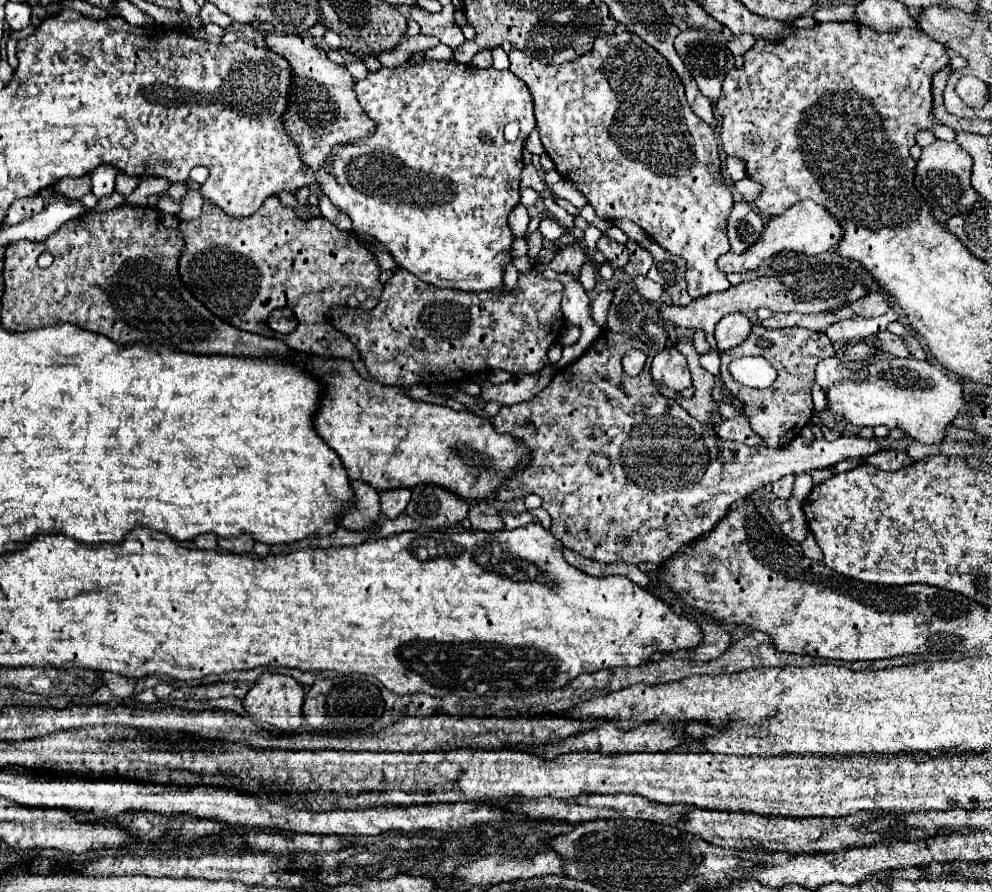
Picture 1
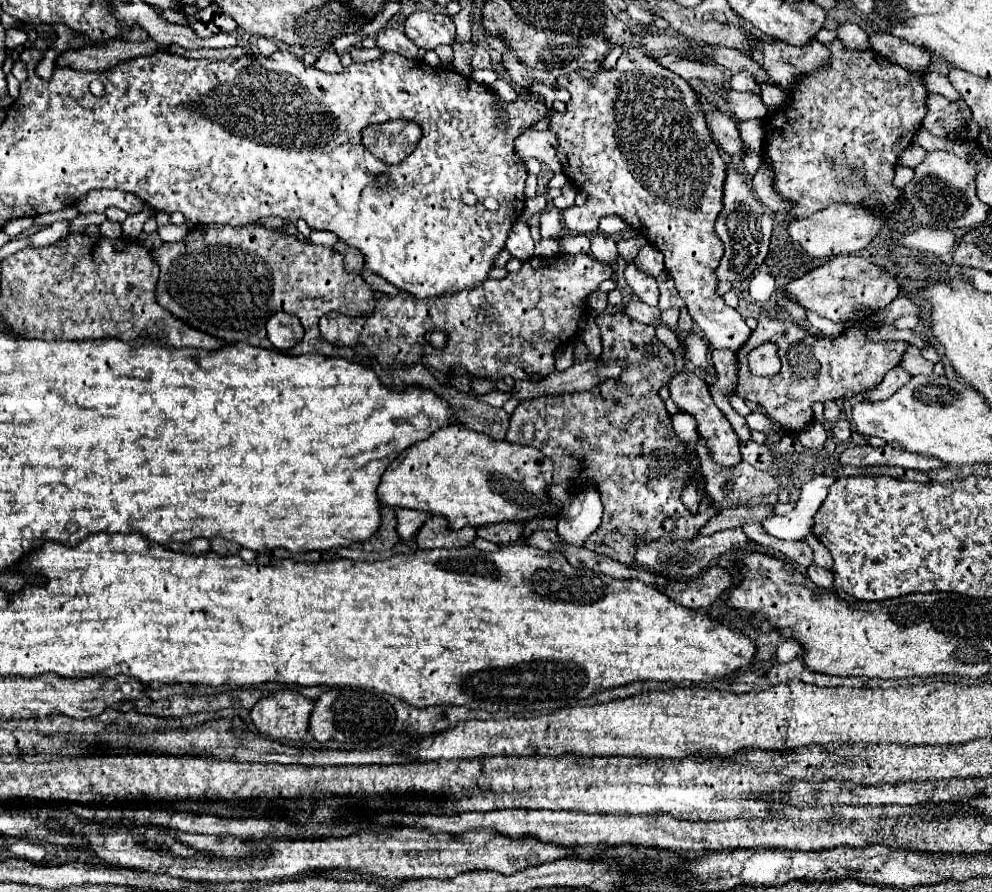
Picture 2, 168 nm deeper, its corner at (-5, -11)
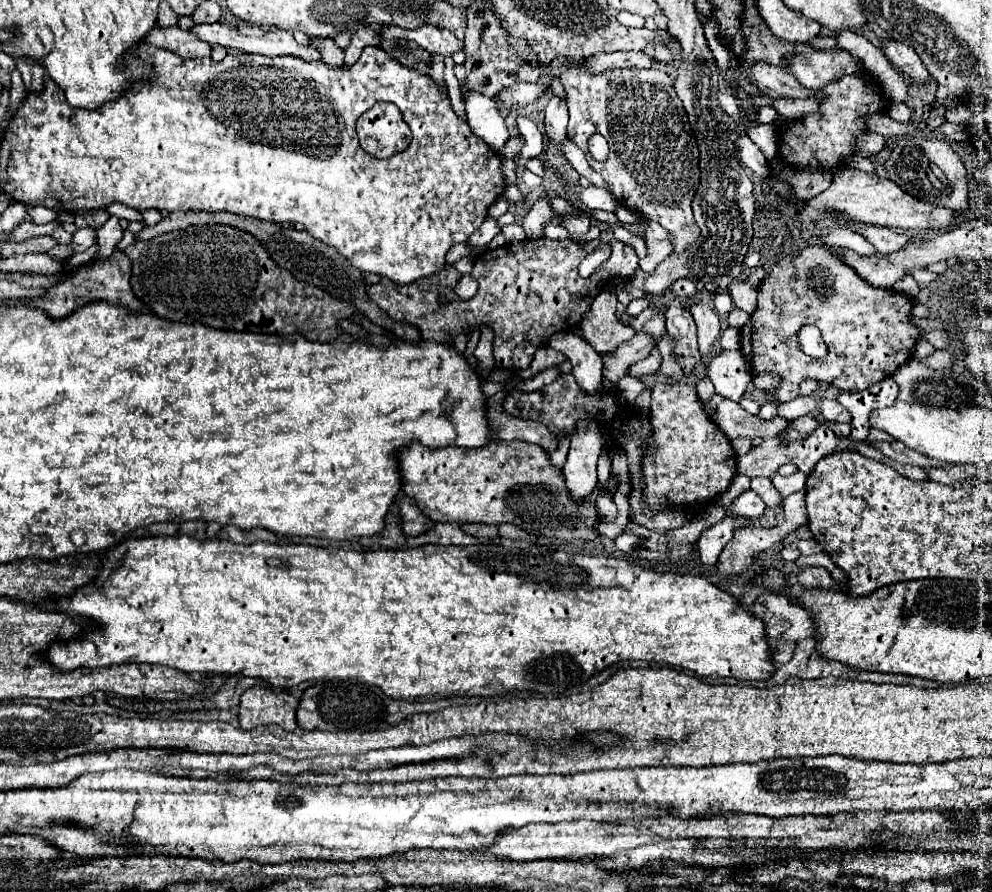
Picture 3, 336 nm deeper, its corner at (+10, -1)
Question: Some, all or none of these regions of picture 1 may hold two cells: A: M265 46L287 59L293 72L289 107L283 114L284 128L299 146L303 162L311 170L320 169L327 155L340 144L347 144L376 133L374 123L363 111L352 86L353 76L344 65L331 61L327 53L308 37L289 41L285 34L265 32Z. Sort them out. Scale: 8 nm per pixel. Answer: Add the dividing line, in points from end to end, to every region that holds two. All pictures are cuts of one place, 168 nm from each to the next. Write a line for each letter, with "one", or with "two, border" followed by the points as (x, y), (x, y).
A: one

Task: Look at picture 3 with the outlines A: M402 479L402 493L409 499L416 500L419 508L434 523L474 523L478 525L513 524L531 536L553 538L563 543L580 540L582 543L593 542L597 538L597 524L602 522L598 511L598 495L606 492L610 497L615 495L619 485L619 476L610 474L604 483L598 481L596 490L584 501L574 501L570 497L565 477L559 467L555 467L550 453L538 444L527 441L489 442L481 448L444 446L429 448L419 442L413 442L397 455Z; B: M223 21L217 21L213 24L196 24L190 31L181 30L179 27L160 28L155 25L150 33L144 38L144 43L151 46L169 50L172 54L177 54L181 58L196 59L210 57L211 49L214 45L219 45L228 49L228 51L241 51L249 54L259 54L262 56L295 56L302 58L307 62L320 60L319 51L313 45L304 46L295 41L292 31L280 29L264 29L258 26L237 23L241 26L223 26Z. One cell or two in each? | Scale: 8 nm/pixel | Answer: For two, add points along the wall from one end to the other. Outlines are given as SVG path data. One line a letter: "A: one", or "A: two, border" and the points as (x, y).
A: one
B: two, border (189, 31), (201, 39), (212, 46)

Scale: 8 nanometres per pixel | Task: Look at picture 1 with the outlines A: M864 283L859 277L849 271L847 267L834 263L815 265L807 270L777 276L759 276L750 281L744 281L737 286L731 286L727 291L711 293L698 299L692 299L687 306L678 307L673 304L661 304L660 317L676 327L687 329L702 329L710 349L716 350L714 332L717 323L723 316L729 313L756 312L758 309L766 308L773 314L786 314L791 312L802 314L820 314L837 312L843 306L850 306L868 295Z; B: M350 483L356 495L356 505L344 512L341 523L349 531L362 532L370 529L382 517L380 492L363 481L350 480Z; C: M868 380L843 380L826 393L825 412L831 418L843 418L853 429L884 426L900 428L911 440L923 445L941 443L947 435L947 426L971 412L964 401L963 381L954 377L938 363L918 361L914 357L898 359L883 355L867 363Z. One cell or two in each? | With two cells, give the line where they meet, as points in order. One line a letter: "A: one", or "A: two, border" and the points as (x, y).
A: one
B: one
C: one

